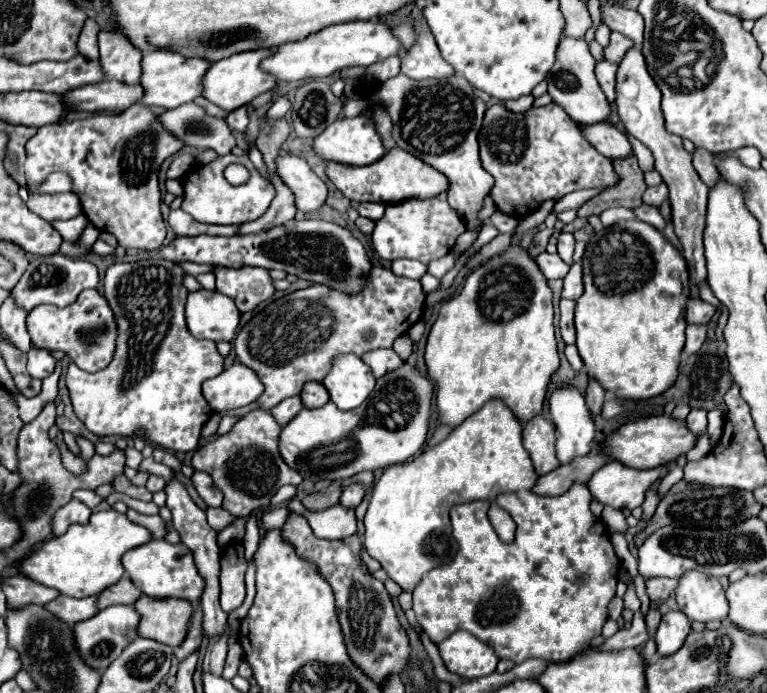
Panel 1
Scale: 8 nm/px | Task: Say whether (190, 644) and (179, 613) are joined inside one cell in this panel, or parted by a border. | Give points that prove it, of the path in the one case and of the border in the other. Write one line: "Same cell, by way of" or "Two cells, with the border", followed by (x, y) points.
Two cells, with the border (174, 649), (180, 646), (186, 638), (187, 628), (189, 628), (190, 625), (194, 605)

